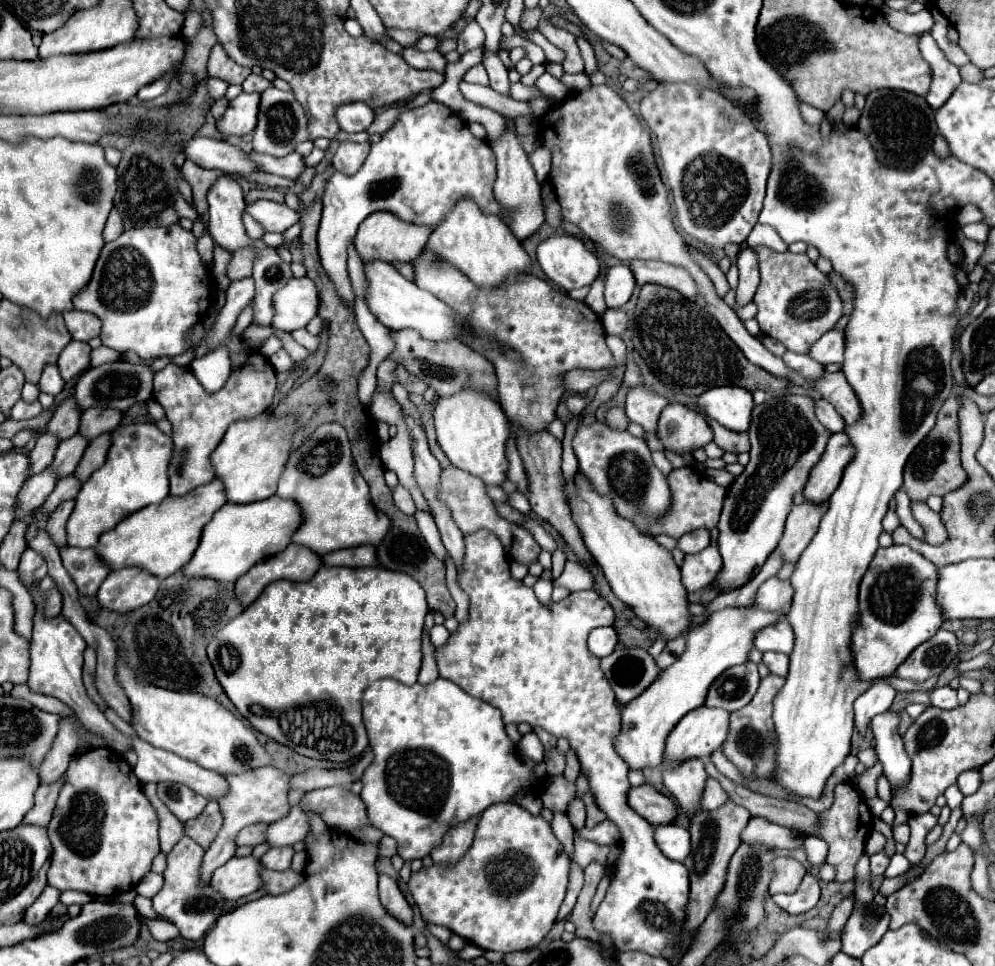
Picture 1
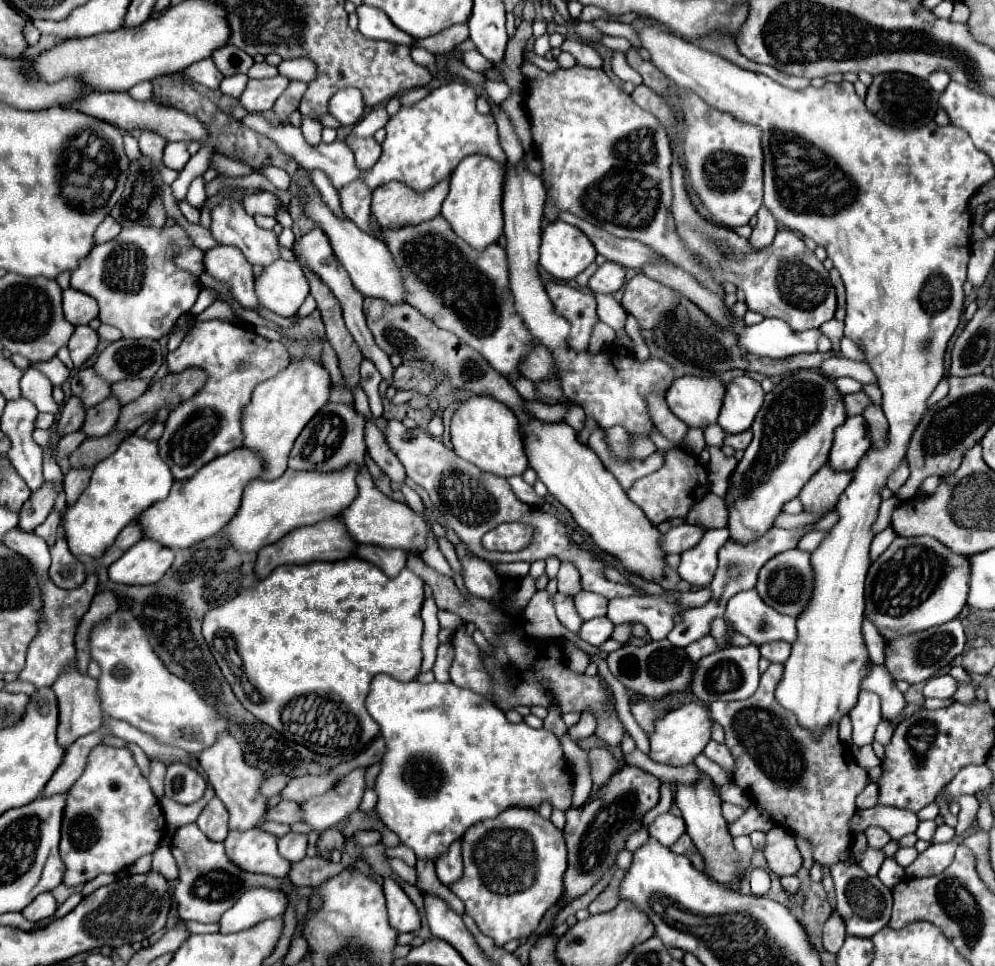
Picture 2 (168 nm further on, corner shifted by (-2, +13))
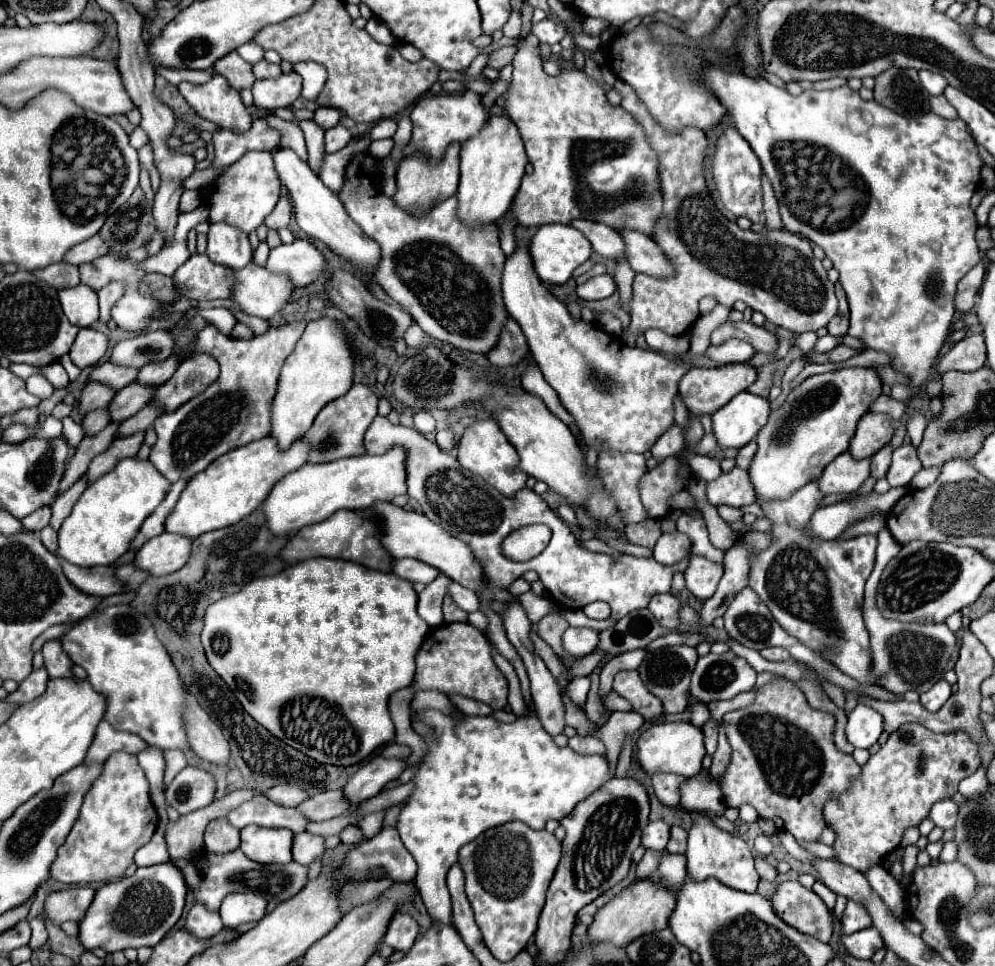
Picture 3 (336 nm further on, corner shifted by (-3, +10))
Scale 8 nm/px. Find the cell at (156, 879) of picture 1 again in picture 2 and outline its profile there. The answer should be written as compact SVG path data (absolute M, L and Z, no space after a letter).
M164 846L164 848L158 848L154 854L152 854L152 866L150 866L150 872L158 872L162 874L166 880L176 880L178 878L178 868L176 868L176 862L170 854L170 848Z

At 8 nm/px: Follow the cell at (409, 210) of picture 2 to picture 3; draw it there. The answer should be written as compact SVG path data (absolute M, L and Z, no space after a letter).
M451 143L445 151L445 157L439 163L431 163L429 157L425 157L423 153L413 153L405 157L405 161L401 161L397 169L397 193L393 199L405 211L421 215L427 213L431 205L437 205L439 201L455 195L457 187L459 187L459 143Z

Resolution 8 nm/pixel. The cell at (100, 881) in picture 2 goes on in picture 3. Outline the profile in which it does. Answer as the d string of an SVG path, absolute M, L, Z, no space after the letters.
M77 885L65 891L53 891L45 899L45 915L55 925L61 925L65 921L79 923L85 917L89 905L93 903L93 897L95 891L87 885Z

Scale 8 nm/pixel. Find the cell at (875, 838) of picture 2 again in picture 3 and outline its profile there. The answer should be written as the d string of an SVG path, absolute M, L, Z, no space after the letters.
M905 723L889 735L887 743L869 757L861 767L849 789L837 797L831 797L823 805L823 819L837 835L833 843L835 859L865 873L873 865L879 865L891 851L895 851L903 839L905 829L917 827L927 815L933 803L957 793L961 779L973 775L979 769L979 747L965 733L933 733L919 723Z

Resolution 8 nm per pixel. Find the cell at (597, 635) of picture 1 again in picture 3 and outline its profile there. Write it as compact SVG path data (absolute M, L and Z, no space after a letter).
M569 627L563 633L563 649L573 657L589 655L595 649L595 643L599 643L599 633L593 629Z

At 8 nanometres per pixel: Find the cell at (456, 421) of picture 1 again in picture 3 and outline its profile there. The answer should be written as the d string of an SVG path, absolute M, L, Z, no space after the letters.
M489 417L483 421L475 421L461 437L461 443L457 447L457 461L469 469L471 473L479 475L481 479L485 479L491 487L495 487L503 497L513 497L519 489L525 487L527 481L527 473L523 473L517 465L519 465L519 455L515 451L515 447L507 441L507 437L503 435L503 431L499 429L499 425Z

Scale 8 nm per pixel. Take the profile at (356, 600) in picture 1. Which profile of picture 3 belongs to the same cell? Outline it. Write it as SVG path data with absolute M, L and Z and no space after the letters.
M307 559L293 567L287 567L279 575L267 575L251 581L241 591L223 597L221 601L215 601L205 611L205 625L201 631L201 643L207 653L209 665L215 669L215 673L227 683L227 687L233 691L233 695L239 699L243 709L265 729L269 729L277 739L287 743L289 747L305 753L307 757L315 761L323 761L329 765L355 765L361 763L365 757L369 757L377 747L393 741L395 727L389 715L389 697L391 693L411 685L415 675L415 653L419 645L423 643L423 637L429 631L429 625L417 615L415 609L415 597L413 585L407 579L397 577L395 573L381 573L369 567L363 567L353 561L343 559Z

